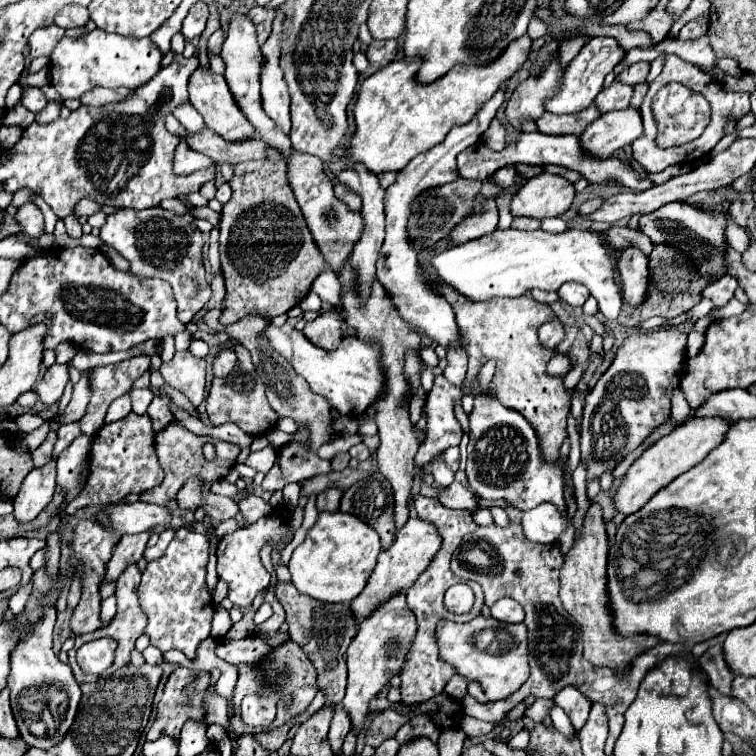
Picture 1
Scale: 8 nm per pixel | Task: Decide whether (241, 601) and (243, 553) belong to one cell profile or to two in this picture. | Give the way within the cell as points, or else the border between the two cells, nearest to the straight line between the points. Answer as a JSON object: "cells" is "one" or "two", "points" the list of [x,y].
{"cells":"one","points":[[248,577]]}

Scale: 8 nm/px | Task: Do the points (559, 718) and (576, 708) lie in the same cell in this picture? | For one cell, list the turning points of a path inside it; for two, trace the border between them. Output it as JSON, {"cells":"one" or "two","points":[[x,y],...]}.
{"cells":"two","points":[[555,706],[564,709],[564,711],[568,714],[569,720],[571,721],[572,729],[575,730],[575,732],[577,732]]}

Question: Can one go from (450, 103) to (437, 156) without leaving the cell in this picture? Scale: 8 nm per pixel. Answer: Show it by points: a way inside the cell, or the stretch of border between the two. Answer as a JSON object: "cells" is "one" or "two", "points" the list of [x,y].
{"cells":"two","points":[[410,161],[420,153],[428,152],[432,147],[439,145],[455,126],[465,125],[472,121],[476,113]]}

